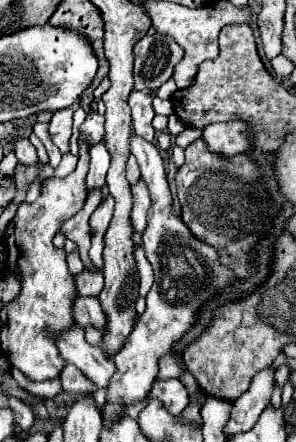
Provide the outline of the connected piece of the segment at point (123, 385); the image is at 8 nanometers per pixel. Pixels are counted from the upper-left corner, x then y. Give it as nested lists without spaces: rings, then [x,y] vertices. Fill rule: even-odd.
[[[133,135],[131,153],[139,163],[141,179],[149,187],[149,193],[153,199],[153,205],[149,207],[147,227],[143,231],[143,249],[145,249],[147,261],[153,265],[155,283],[145,297],[147,301],[145,313],[139,317],[133,331],[129,333],[125,347],[115,355],[117,371],[111,379],[111,385],[107,387],[109,403],[105,407],[105,417],[103,417],[105,423],[121,417],[121,407],[117,405],[117,401],[123,399],[123,401],[135,403],[145,397],[145,391],[149,391],[153,381],[157,379],[159,359],[167,355],[173,349],[173,345],[183,339],[183,335],[195,323],[195,317],[201,305],[207,303],[219,291],[223,291],[227,285],[233,285],[237,281],[237,275],[221,263],[215,247],[191,235],[189,227],[181,221],[179,215],[175,215],[159,149],[153,143]]]

